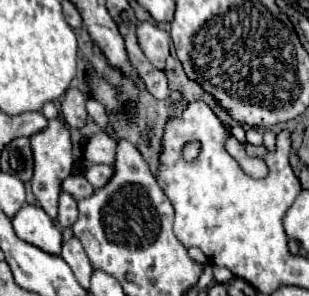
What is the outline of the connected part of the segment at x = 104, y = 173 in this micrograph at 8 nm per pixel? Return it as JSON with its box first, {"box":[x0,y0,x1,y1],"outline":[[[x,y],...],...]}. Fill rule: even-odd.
{"box":[85,164,115,188],"outline":[[[91,164],[85,168],[85,178],[95,186],[95,188],[103,188],[109,180],[111,180],[111,174],[115,170],[111,170],[111,166],[97,166],[97,164]]]}

